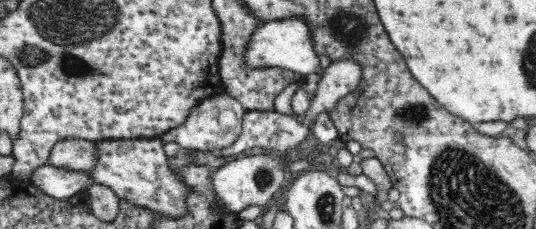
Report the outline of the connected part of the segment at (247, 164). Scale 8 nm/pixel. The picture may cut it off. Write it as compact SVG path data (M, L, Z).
M284 154L282 158L272 158L266 155L254 155L243 157L226 163L222 168L212 172L212 183L214 189L222 201L222 205L234 213L248 208L248 206L259 206L266 208L274 194L278 192L287 182L288 176L283 174L281 164L285 161Z

